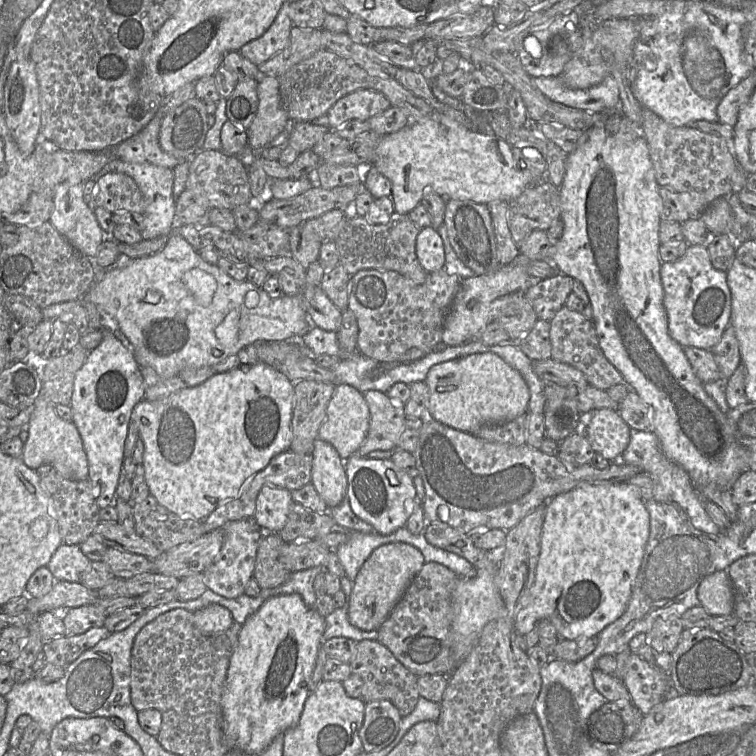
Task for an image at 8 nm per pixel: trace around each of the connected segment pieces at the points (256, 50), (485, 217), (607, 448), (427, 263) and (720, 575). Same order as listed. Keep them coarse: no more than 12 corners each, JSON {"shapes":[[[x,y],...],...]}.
{"shapes":[[[284,2],[270,27],[243,45],[240,54],[256,66],[288,44],[292,26]],[[447,199],[443,223],[475,275],[502,265],[487,205]],[[616,409],[581,414],[575,432],[613,462],[631,428]],[[432,226],[420,229],[416,256],[427,273],[444,267],[444,245]],[[726,570],[705,577],[700,605],[710,616],[734,613]]]}

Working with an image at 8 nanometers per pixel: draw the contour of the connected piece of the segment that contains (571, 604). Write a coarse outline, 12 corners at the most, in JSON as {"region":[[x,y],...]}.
{"region":[[627,483],[555,496],[514,624],[597,636],[650,533]]}

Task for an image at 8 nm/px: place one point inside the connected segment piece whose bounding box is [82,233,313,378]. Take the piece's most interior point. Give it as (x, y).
(166, 329)

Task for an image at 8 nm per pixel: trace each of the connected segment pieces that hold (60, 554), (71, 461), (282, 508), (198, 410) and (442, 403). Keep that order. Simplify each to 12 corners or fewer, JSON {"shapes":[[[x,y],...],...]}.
{"shapes":[[[62,543],[48,568],[55,581],[80,582],[91,561]],[[37,397],[21,457],[50,464],[66,479],[88,478],[88,459],[73,421]],[[264,485],[253,519],[278,533],[292,504],[289,490]],[[263,363],[132,411],[150,495],[203,521],[289,450]],[[492,352],[432,366],[427,417],[473,435],[529,412]]]}

